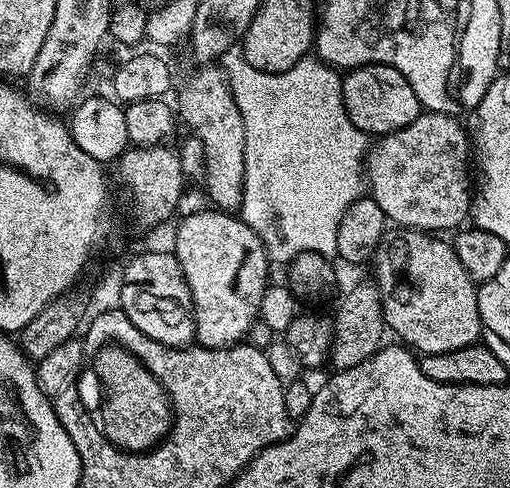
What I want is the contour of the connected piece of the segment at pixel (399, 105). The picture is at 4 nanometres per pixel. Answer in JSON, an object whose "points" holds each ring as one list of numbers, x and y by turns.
{"points":[[360,65,357,69,347,70,343,74,342,95,344,106,350,115,350,123,369,135,393,133,418,119,422,106,414,87,394,67,389,65]]}

